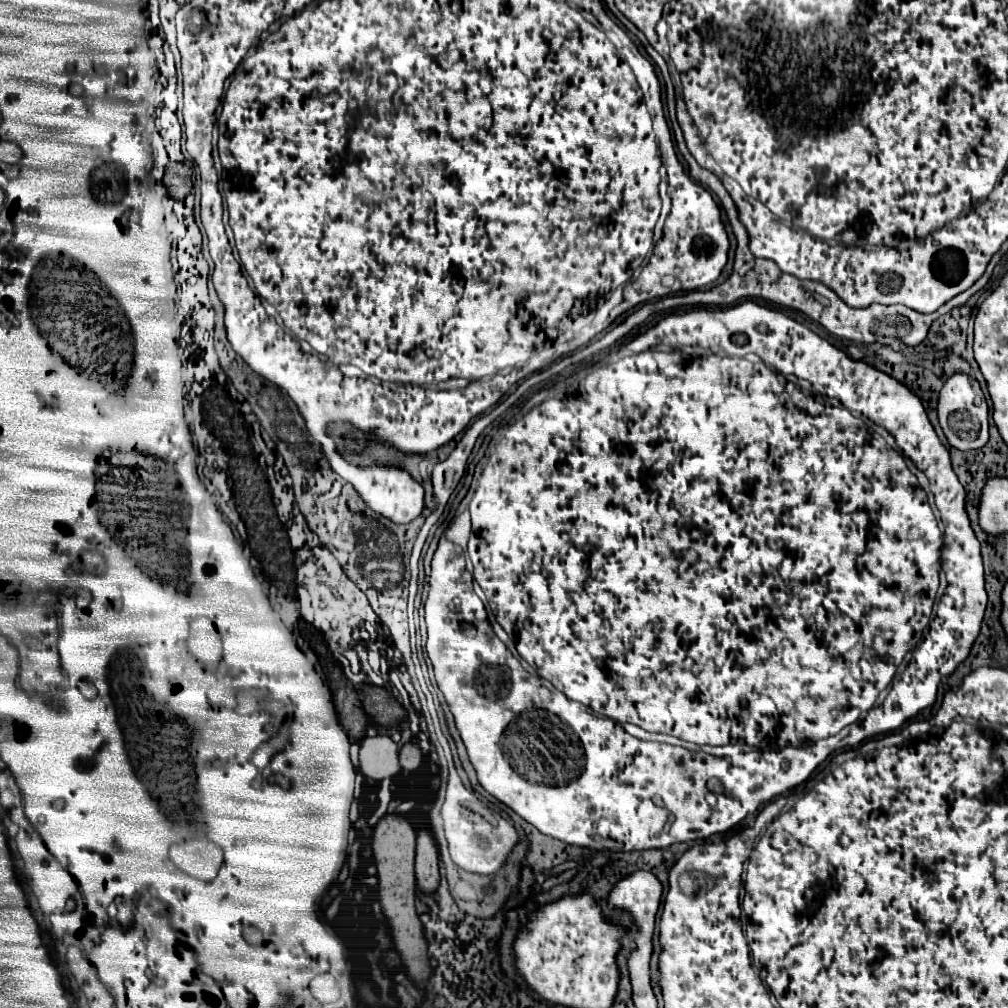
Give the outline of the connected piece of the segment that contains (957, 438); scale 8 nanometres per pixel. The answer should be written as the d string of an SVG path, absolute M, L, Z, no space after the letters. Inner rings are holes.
M955 373L949 377L939 393L939 405L937 405L939 425L949 441L951 447L959 451L977 451L987 445L989 441L989 407L983 397L983 391L979 383L963 373Z

